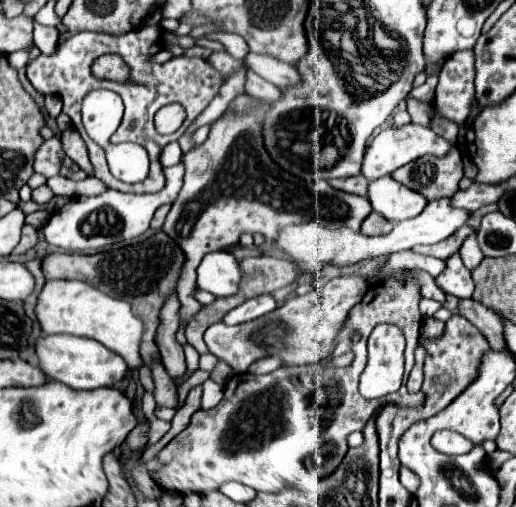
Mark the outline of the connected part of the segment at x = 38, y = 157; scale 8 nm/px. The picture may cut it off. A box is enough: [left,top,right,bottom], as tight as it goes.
[35,138,65,178]

